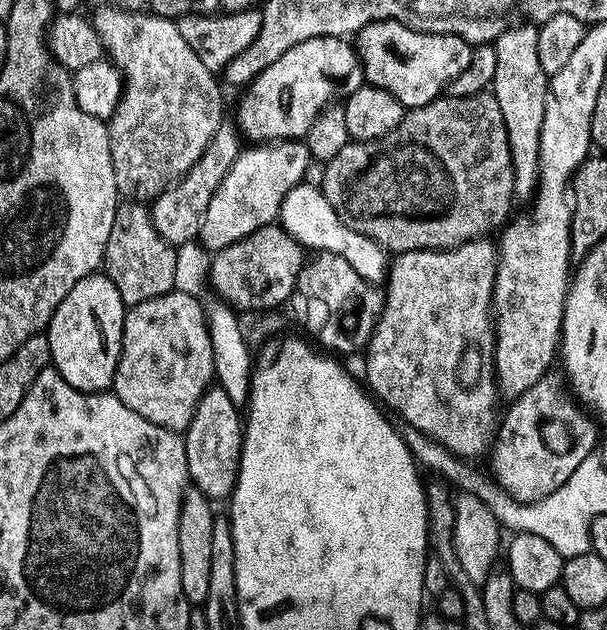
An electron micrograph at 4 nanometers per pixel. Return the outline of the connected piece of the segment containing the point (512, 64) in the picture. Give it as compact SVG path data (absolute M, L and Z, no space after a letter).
M534 23L516 24L502 32L493 41L497 50L497 71L493 73L490 91L501 106L505 130L509 138L509 154L513 162L513 190L515 200L530 201L539 184L539 151L541 150L541 122L545 122L545 98L548 77L541 70L541 57L537 54L539 28Z

